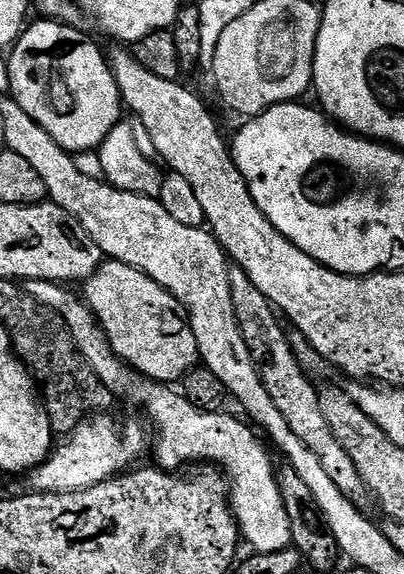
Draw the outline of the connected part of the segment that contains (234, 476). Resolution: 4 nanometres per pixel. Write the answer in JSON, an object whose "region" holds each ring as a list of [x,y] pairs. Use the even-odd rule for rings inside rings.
{"region":[[[32,280],[25,284],[24,289],[32,297],[36,297],[40,305],[48,305],[48,309],[55,311],[65,321],[66,328],[72,333],[72,341],[76,341],[88,365],[92,365],[100,381],[104,381],[112,394],[119,400],[127,399],[146,410],[147,417],[158,430],[158,440],[155,443],[153,440],[152,443],[152,455],[154,451],[158,458],[157,466],[161,470],[178,473],[185,463],[217,465],[228,476],[230,505],[234,509],[235,519],[238,520],[241,538],[245,542],[247,539],[259,555],[274,555],[277,551],[287,550],[293,544],[292,525],[288,519],[284,497],[280,493],[278,471],[266,452],[267,444],[249,422],[241,418],[238,420],[236,416],[226,415],[227,413],[208,413],[196,409],[196,405],[192,405],[173,386],[156,383],[126,364],[110,348],[104,329],[93,309],[86,304],[85,298],[81,294],[73,295],[69,286],[61,282]]]}

